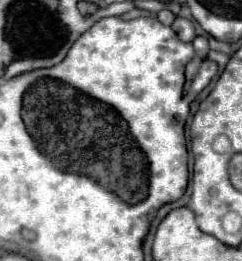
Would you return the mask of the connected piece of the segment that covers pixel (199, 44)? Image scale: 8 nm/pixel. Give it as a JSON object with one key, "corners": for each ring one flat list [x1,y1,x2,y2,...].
{"corners":[[195,37,195,39,193,39,193,47,195,47,195,53,197,53,195,61,197,61,197,63,201,63,201,61,207,57,207,53,209,53,207,37]]}

